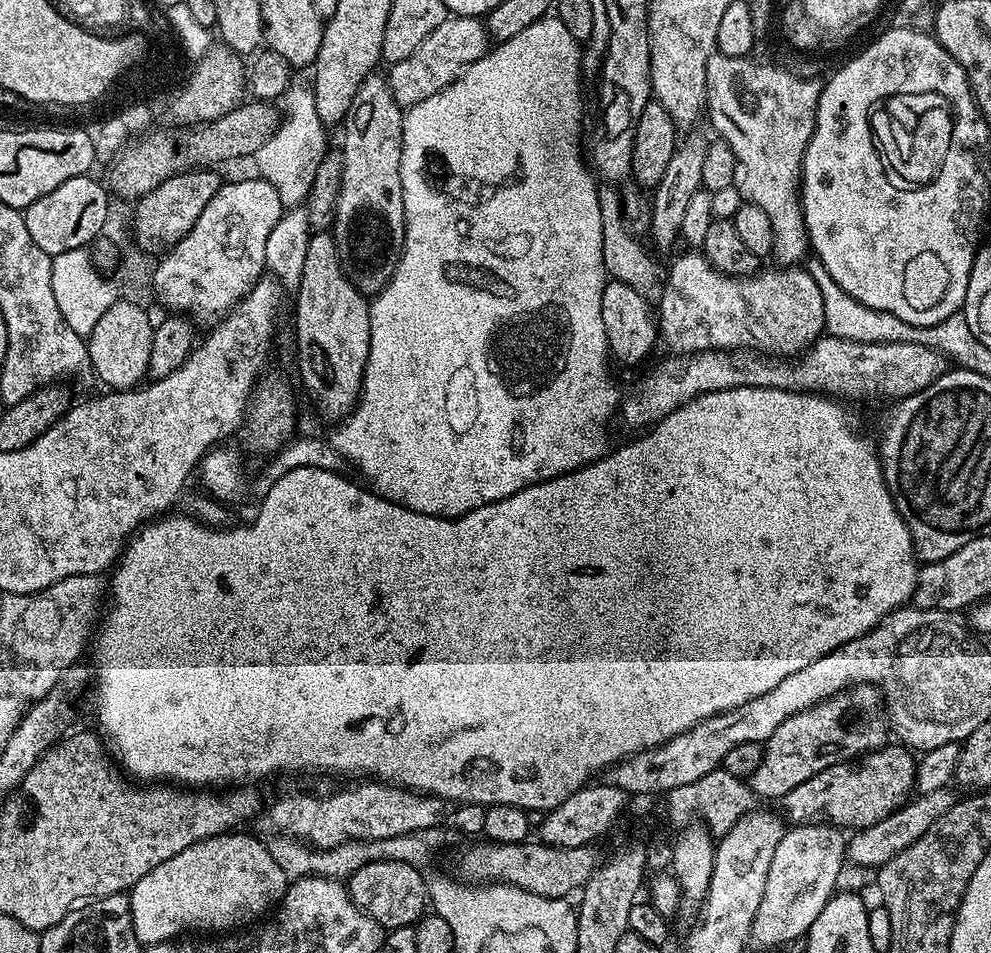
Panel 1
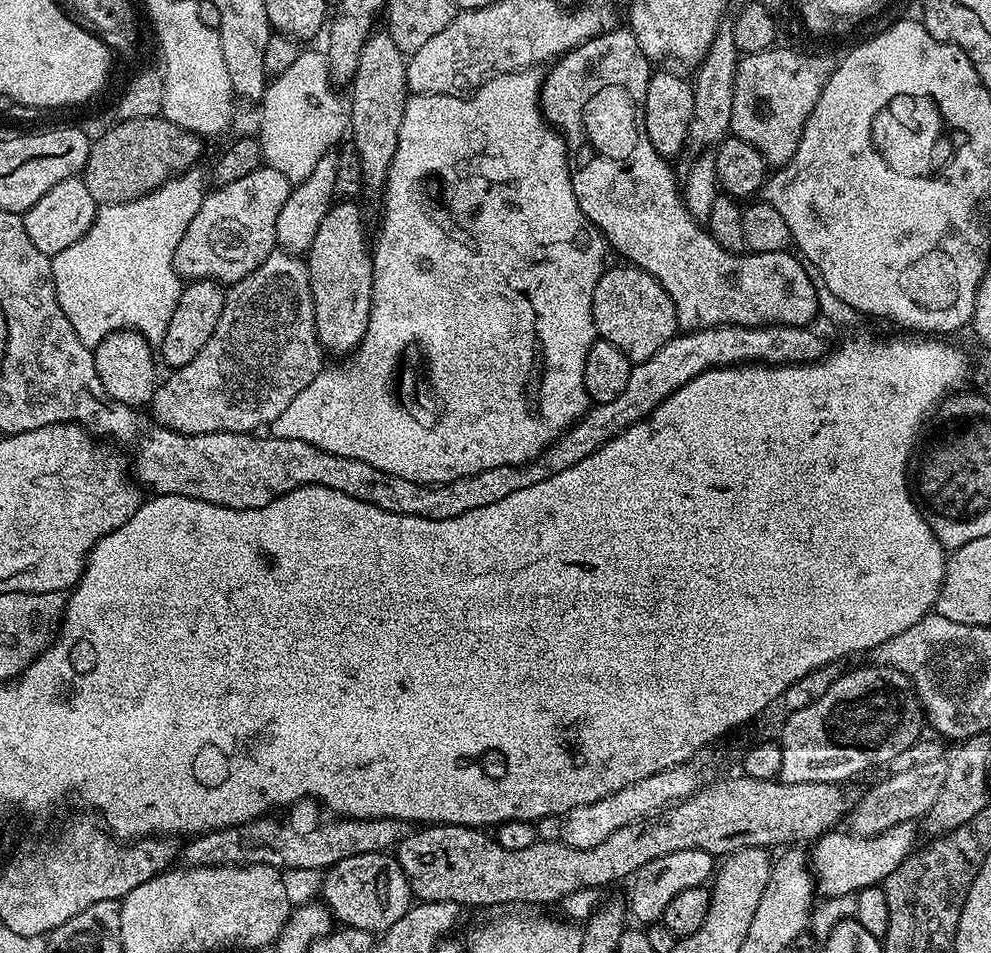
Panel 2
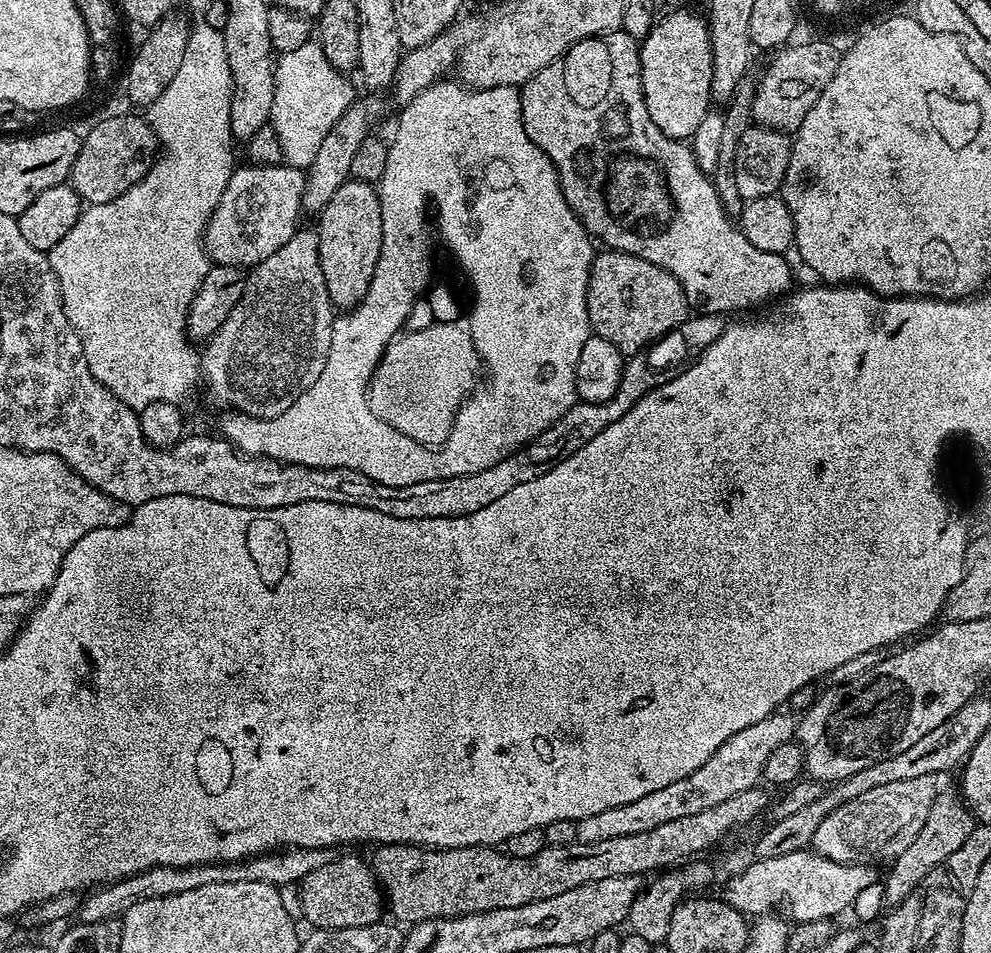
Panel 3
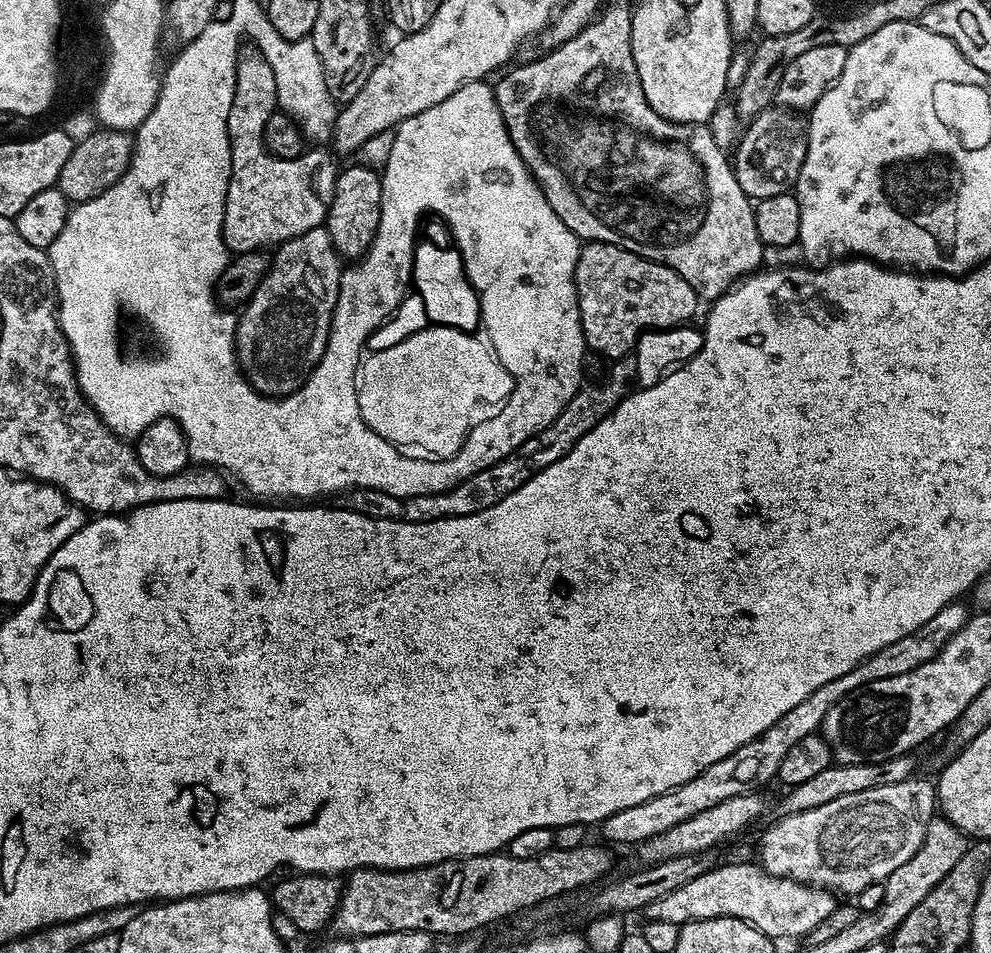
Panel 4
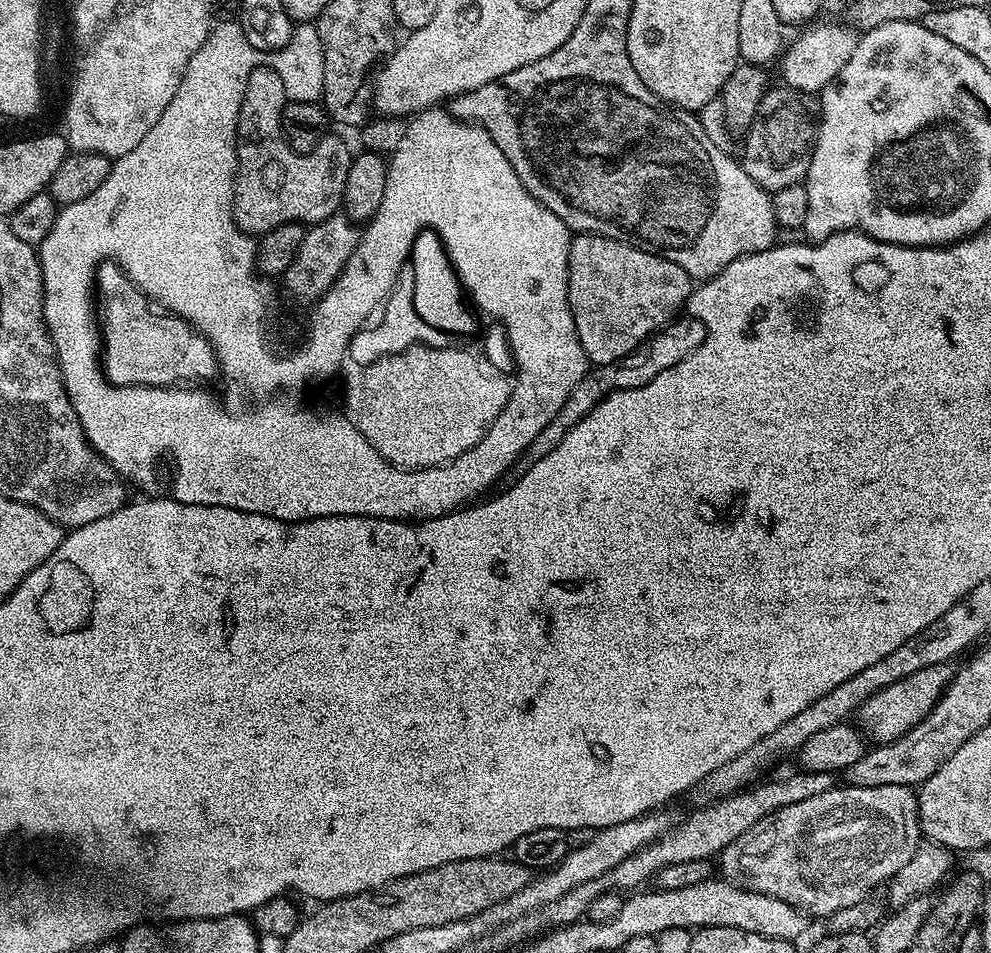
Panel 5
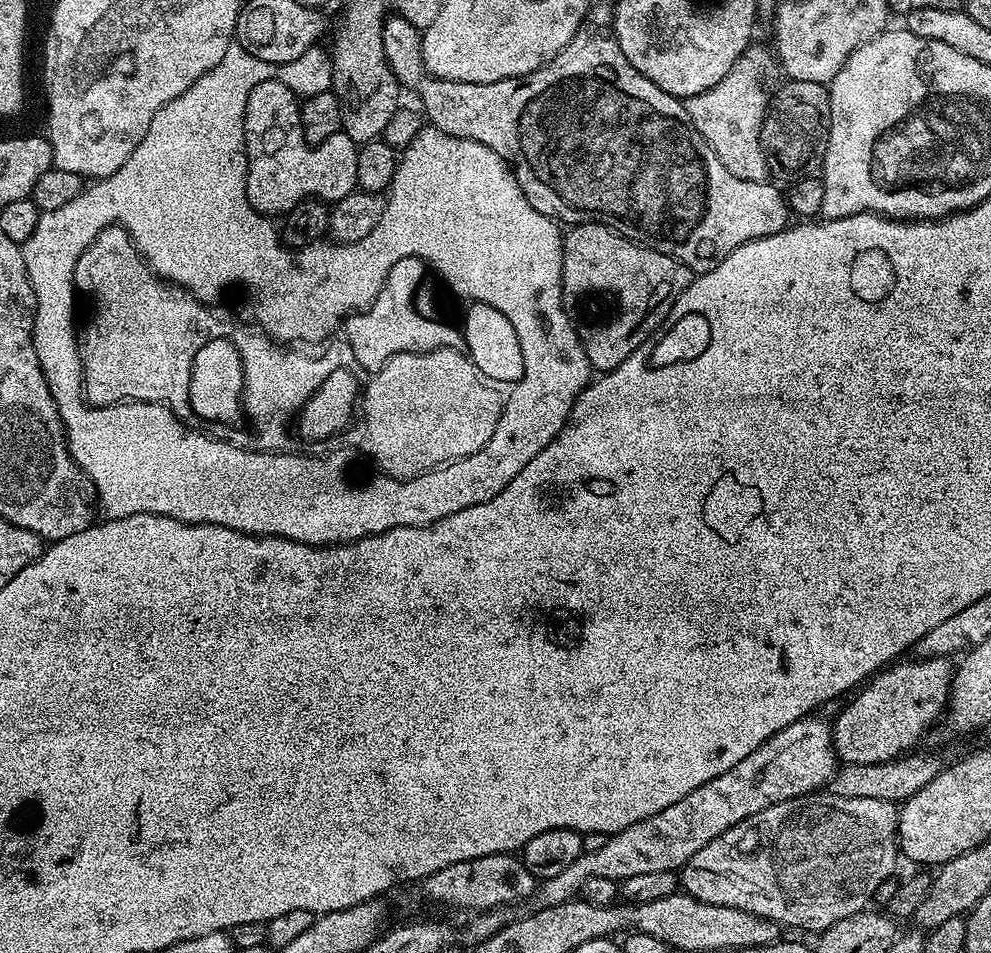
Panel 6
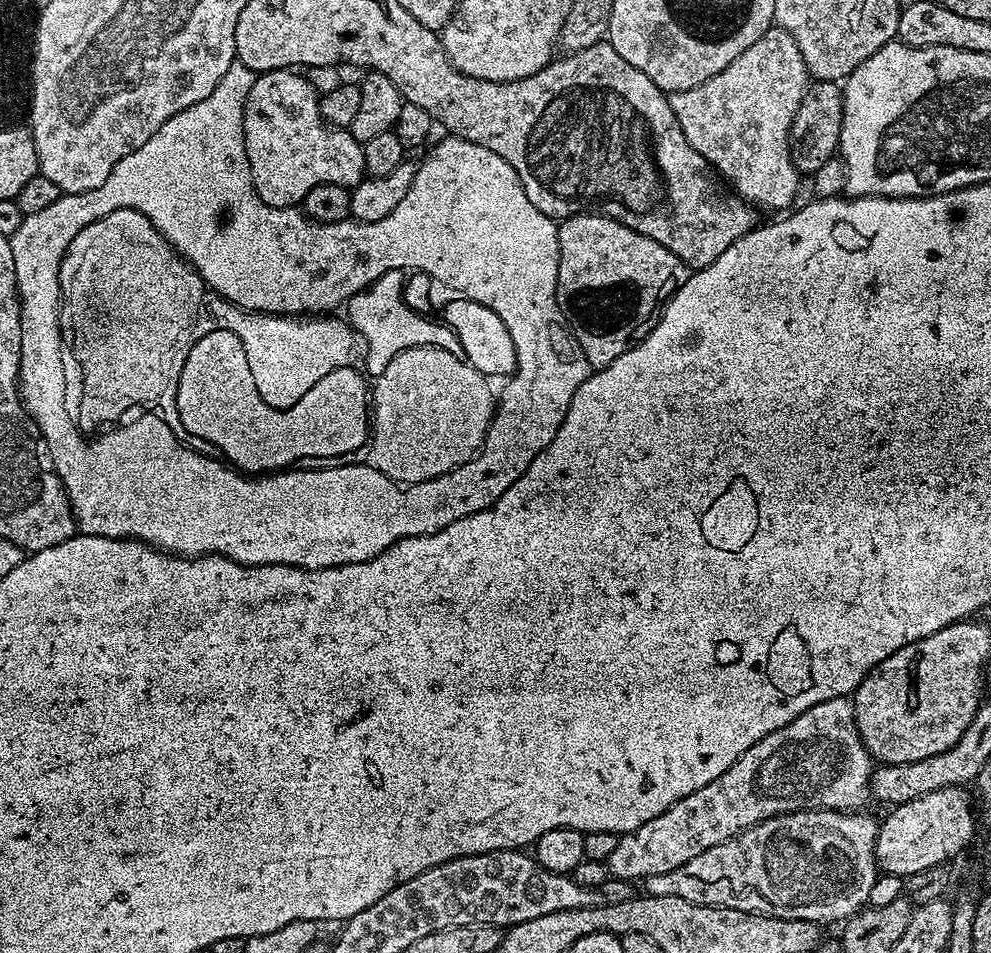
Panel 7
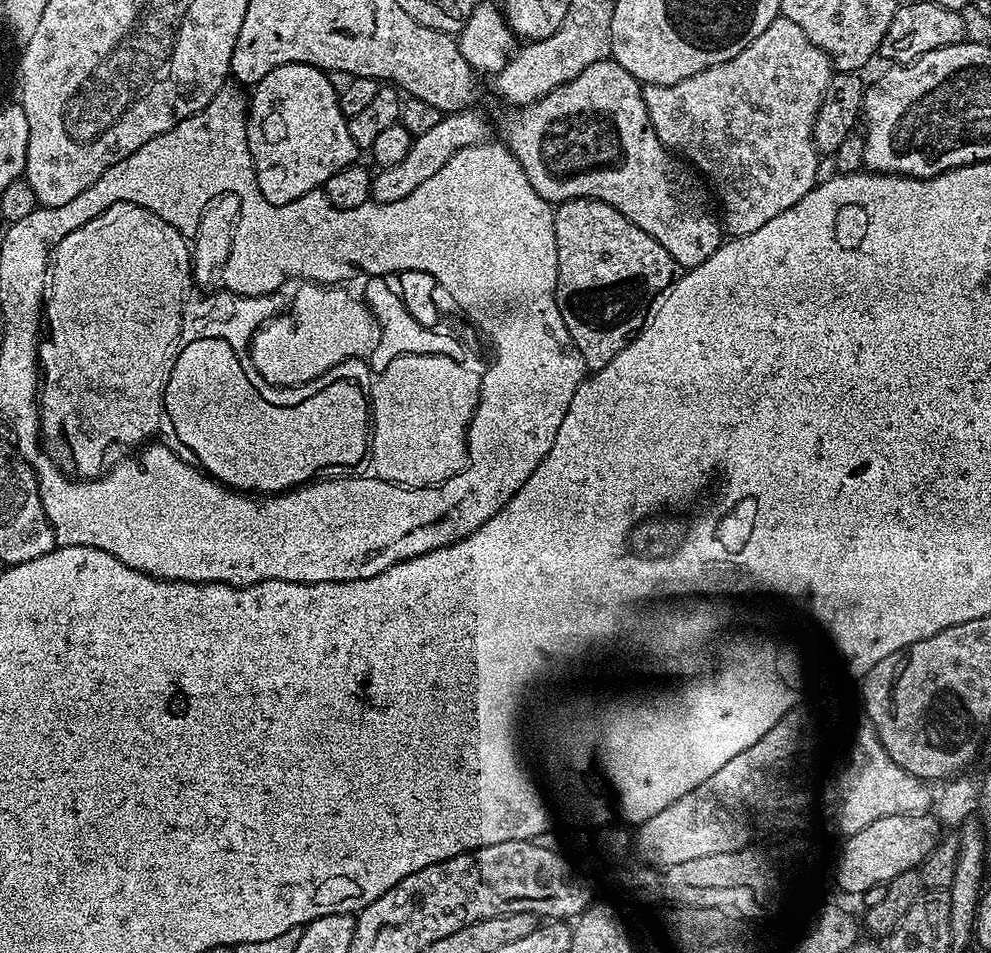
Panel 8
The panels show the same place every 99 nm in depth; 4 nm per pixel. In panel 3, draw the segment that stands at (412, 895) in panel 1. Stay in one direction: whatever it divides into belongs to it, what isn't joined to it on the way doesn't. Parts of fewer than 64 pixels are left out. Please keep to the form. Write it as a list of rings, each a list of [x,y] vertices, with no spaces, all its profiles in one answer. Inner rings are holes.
[[[337,855],[330,862],[326,862],[326,866],[310,870],[310,874],[301,878],[298,891],[302,904],[302,917],[305,921],[309,920],[312,928],[353,928],[378,924],[382,920],[380,911],[383,913],[386,908],[386,896],[380,887],[380,881],[376,879],[371,863],[360,856]]]

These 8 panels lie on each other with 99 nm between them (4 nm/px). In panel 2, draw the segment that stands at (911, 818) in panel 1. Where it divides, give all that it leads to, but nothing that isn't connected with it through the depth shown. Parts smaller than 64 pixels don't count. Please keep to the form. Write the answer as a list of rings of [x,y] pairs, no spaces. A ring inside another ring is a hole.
[[[902,822],[877,836],[857,836],[841,830],[825,832],[811,845],[810,851],[810,867],[819,895],[821,892],[824,896],[851,897],[864,888],[883,885],[884,880],[894,874],[894,870],[898,870],[917,847],[916,828],[913,822]]]

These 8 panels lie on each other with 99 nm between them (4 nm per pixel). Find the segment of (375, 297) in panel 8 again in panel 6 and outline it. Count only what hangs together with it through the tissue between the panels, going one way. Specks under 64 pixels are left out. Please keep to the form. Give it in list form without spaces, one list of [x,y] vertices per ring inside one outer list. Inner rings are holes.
[[[416,256],[394,262],[394,266],[390,266],[390,274],[386,274],[382,290],[378,290],[378,298],[374,298],[372,305],[363,312],[355,313],[344,321],[343,339],[347,340],[357,365],[361,369],[365,368],[365,373],[382,370],[382,366],[386,366],[390,358],[403,352],[433,352],[436,348],[465,347],[459,327],[451,328],[439,318],[423,317],[415,308],[414,298],[425,283],[424,272],[426,273],[426,265]]]

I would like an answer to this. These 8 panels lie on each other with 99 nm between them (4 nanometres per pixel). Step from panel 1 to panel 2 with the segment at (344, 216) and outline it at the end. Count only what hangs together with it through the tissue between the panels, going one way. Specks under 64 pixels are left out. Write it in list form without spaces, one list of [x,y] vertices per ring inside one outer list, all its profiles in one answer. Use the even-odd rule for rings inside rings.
[[[387,30],[373,31],[358,54],[358,70],[350,81],[350,144],[362,162],[367,187],[379,189],[387,181],[394,154],[398,150],[398,130],[409,98],[406,82],[406,54],[398,50]]]

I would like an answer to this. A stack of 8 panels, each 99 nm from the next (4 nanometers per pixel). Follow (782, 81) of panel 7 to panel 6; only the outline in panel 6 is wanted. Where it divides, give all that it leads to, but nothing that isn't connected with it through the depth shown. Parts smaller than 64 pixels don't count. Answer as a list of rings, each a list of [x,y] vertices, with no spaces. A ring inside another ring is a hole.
[[[759,42],[753,43],[734,62],[730,74],[726,74],[718,86],[710,86],[710,90],[702,90],[702,94],[694,94],[683,101],[694,130],[698,130],[710,150],[718,154],[718,162],[738,178],[764,180],[770,172],[760,135],[770,103],[770,88],[768,92],[768,80],[764,76],[777,68],[778,60],[773,49],[763,48]]]

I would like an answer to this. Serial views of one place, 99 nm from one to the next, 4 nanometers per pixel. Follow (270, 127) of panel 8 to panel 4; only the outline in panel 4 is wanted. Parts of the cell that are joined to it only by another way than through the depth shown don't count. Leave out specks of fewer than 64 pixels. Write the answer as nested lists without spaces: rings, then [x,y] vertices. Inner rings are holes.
[[[241,47],[240,56],[236,60],[234,102],[230,102],[230,118],[228,119],[232,169],[224,207],[224,241],[229,253],[232,254],[272,250],[298,234],[306,234],[306,230],[321,227],[327,221],[330,202],[336,193],[338,167],[336,168],[335,158],[337,157],[331,151],[328,153],[324,149],[327,147],[313,147],[316,148],[313,152],[312,149],[305,151],[304,155],[293,160],[278,158],[270,154],[270,150],[264,144],[264,127],[266,121],[270,119],[270,114],[277,111],[272,60],[264,57],[256,48]]]

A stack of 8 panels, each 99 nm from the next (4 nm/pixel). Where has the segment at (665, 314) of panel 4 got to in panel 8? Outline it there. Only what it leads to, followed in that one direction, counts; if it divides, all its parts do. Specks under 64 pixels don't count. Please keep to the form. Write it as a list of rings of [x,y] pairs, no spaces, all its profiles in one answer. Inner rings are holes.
[[[574,198],[555,205],[554,234],[558,250],[556,301],[562,322],[566,322],[566,330],[574,346],[578,346],[578,354],[582,354],[585,369],[604,368],[644,329],[654,305],[671,292],[682,269],[662,242],[650,238],[646,230],[634,226],[614,206],[601,200]]]

